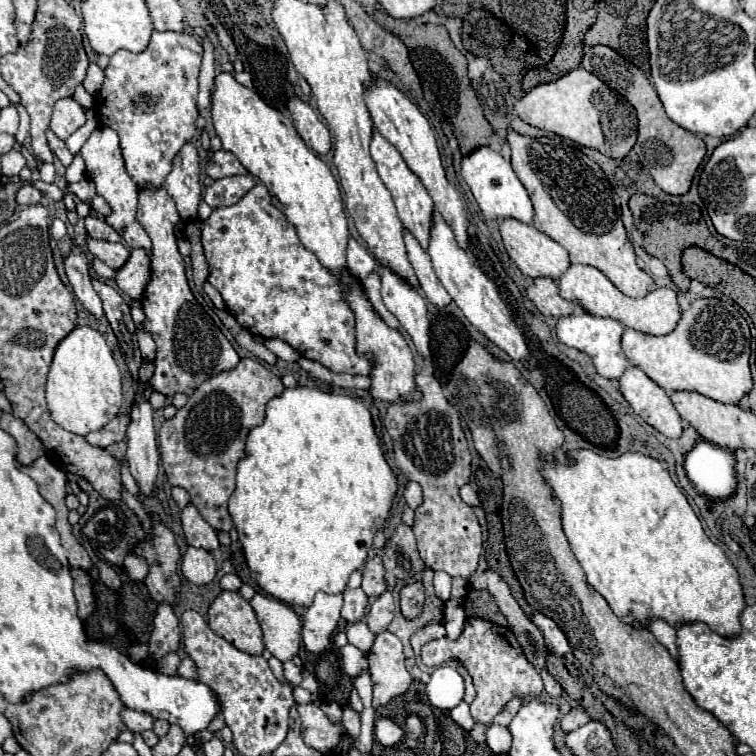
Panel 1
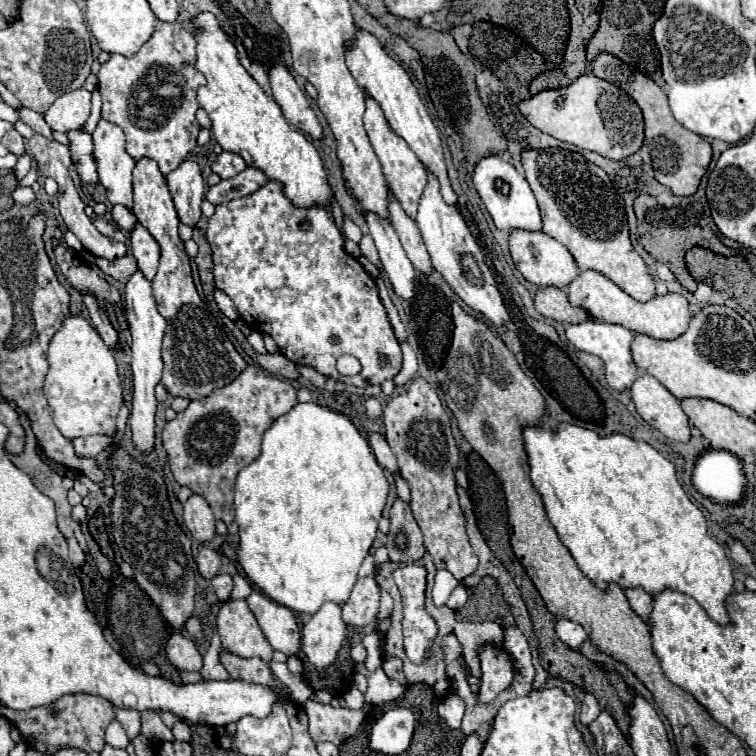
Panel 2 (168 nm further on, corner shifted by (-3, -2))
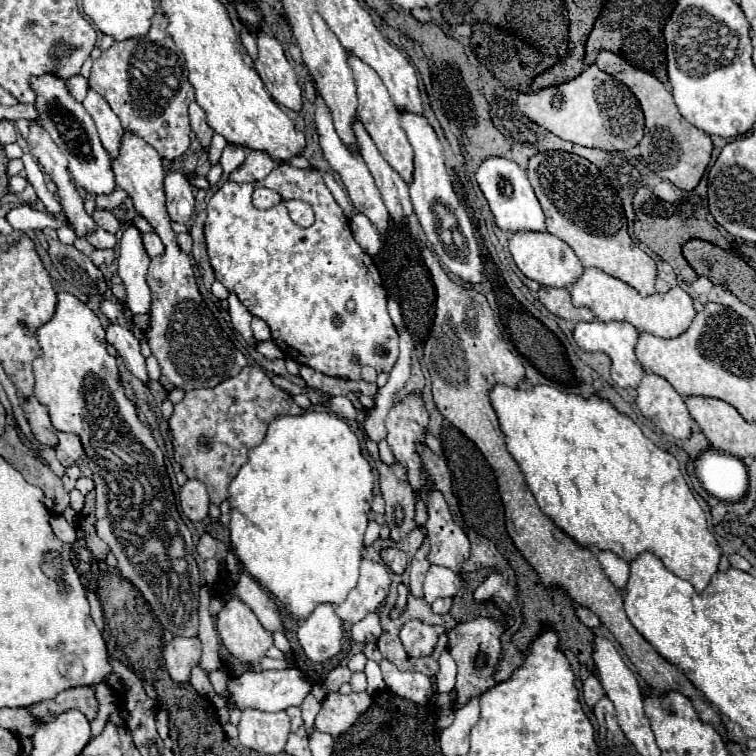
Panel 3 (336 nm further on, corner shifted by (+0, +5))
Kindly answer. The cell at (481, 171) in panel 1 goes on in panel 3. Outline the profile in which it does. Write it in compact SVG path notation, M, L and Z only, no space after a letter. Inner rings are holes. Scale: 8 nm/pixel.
M489 157L485 159L475 179L491 207L491 213L495 215L495 223L501 231L545 231L545 215L541 211L541 205L533 193L533 187L527 179L527 173L511 159L505 157Z

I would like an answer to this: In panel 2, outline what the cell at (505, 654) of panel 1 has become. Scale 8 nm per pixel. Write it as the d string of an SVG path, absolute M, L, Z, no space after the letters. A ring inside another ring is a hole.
M486 646L480 650L480 664L482 664L482 682L480 682L480 700L492 702L498 692L512 684L514 668L510 656L502 648Z

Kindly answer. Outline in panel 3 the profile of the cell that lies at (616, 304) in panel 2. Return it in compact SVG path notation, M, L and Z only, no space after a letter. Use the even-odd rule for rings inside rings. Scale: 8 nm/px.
M589 267L571 287L571 299L575 307L589 307L597 319L601 321L627 321L637 331L647 331L655 337L677 337L687 331L689 323L695 317L691 297L681 289L673 287L667 293L653 293L649 297L641 297L631 285L603 273L601 269Z

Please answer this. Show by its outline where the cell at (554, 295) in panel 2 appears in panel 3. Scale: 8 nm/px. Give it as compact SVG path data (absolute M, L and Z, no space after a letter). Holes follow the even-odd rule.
M541 287L539 289L539 303L547 307L553 315L565 319L565 321L593 321L593 311L587 307L573 307L571 295L567 289L557 287Z

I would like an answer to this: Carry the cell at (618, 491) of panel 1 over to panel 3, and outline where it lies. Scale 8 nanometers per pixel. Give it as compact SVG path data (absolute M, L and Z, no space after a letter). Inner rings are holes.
M497 385L493 391L491 391L491 403L497 411L497 417L499 417L499 423L501 423L501 429L505 433L505 441L507 441L507 449L509 453L515 457L515 461L519 463L523 475L525 475L525 481L531 489L531 493L535 495L537 499L537 505L541 507L541 511L561 529L565 531L571 539L575 539L581 547L597 547L599 551L613 551L619 559L625 559L627 563L631 563L633 559L637 559L639 555L643 553L653 553L657 559L663 561L663 565L675 573L677 577L689 581L697 593L701 593L711 577L719 571L719 559L721 559L721 547L717 543L717 539L709 533L707 529L707 521L705 521L705 511L701 509L701 505L697 503L697 499L693 497L693 493L689 491L681 471L679 471L679 463L673 455L669 455L667 451L659 449L651 439L647 439L641 429L625 415L621 415L619 411L615 411L611 407L609 401L603 401L599 397L591 397L591 399L583 399L583 397L577 397L577 395L567 395L563 391L559 391L557 387L547 387L547 385L535 385L527 391L523 389L511 389L511 387L505 387L505 385Z

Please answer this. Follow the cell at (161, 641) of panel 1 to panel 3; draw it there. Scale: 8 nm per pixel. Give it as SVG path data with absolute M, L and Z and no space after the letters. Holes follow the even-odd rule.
M173 637L163 649L163 659L171 679L187 683L191 669L201 659L201 641L197 637Z

